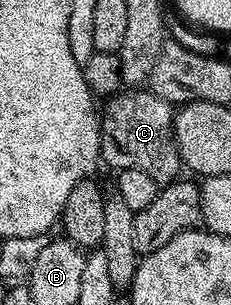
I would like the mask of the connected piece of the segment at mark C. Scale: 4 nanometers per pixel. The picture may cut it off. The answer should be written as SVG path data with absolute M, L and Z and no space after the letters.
M132 88L107 99L108 107L103 107L100 118L100 157L103 165L113 166L119 172L126 168L138 168L138 172L146 172L155 182L167 184L177 181L179 170L182 170L180 153L176 147L174 136L174 120L176 110L173 103L167 102L162 96L152 93L148 88Z

